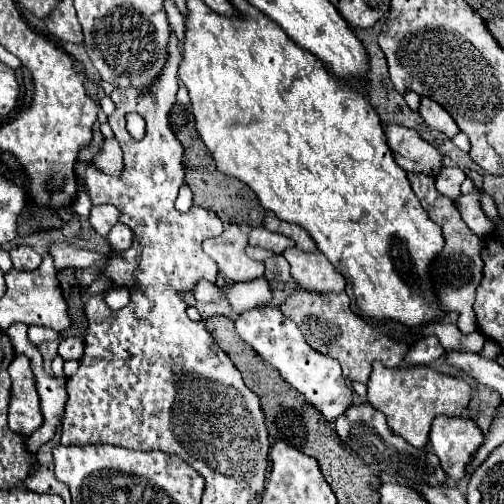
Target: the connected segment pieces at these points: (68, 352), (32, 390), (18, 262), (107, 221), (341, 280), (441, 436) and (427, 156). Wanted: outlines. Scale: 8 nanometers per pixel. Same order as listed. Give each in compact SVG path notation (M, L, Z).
M67 337L59 343L59 355L65 359L65 361L79 361L81 359L81 353L83 353L83 341L75 339L75 337Z
M17 355L9 365L9 375L13 379L13 399L9 403L9 429L21 435L31 435L43 423L31 361L25 355Z
M15 245L11 251L11 261L13 261L13 267L19 269L19 271L33 271L41 265L41 255L35 253L31 247L27 245Z
M97 205L91 209L91 225L97 233L107 235L111 231L111 227L119 221L121 211L115 205Z
M291 247L289 251L283 251L283 257L291 265L291 277L303 289L317 293L341 293L345 289L345 277L337 273L323 253L305 253Z
M439 415L433 421L429 443L441 461L445 473L459 481L465 475L465 465L483 443L483 433L471 417Z
M387 123L383 127L387 145L393 151L393 157L401 165L401 169L405 169L407 173L439 173L441 153L431 143L423 141L415 129L397 123Z

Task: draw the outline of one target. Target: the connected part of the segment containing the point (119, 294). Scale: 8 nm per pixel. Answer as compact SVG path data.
M113 287L107 291L107 295L103 299L111 311L117 311L117 309L123 309L131 301L131 293L133 293L133 289L129 289L129 287Z

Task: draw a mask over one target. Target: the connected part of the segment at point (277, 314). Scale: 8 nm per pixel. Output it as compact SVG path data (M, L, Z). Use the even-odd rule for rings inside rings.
M259 307L253 311L245 311L245 315L237 315L235 329L239 337L249 343L263 357L265 363L273 365L289 385L303 393L305 399L313 403L327 421L333 423L353 405L353 389L341 375L341 365L337 363L337 359L315 351L305 341L299 327L291 319L287 319L279 307Z

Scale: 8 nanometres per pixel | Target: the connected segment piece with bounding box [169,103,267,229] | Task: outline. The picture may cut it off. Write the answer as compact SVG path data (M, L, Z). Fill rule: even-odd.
M175 103L171 113L169 113L169 123L171 123L171 129L173 129L175 137L185 147L185 159L183 159L183 163L185 163L185 183L193 191L193 203L199 205L199 207L213 209L225 223L237 223L237 225L249 227L249 229L261 227L267 211L261 207L261 203L257 205L257 195L245 183L241 183L239 179L231 179L231 177L223 175L215 167L215 161L213 161L211 153L207 151L207 147L203 145L197 129L195 129L191 109L187 105Z

